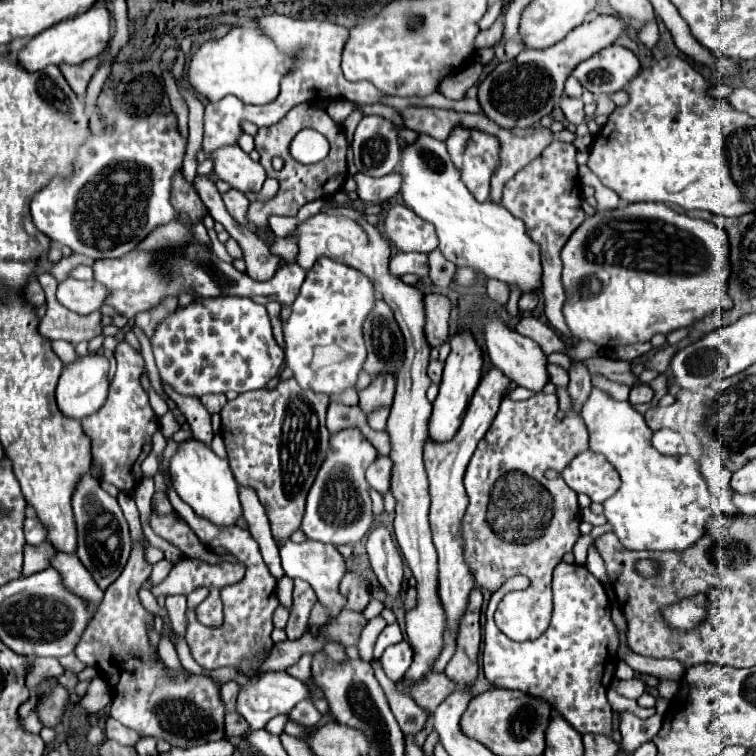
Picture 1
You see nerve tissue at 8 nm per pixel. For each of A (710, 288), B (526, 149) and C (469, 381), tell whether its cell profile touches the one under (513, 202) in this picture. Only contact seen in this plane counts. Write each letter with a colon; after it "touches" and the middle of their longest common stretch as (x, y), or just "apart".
A: touches (560, 276)
B: touches (521, 169)
C: apart

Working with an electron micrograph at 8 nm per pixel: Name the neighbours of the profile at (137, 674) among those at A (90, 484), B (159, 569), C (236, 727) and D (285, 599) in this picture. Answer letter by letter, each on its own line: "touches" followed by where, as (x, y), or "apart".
A: touches (122, 569)
B: touches (149, 574)
C: touches (222, 724)
D: apart

